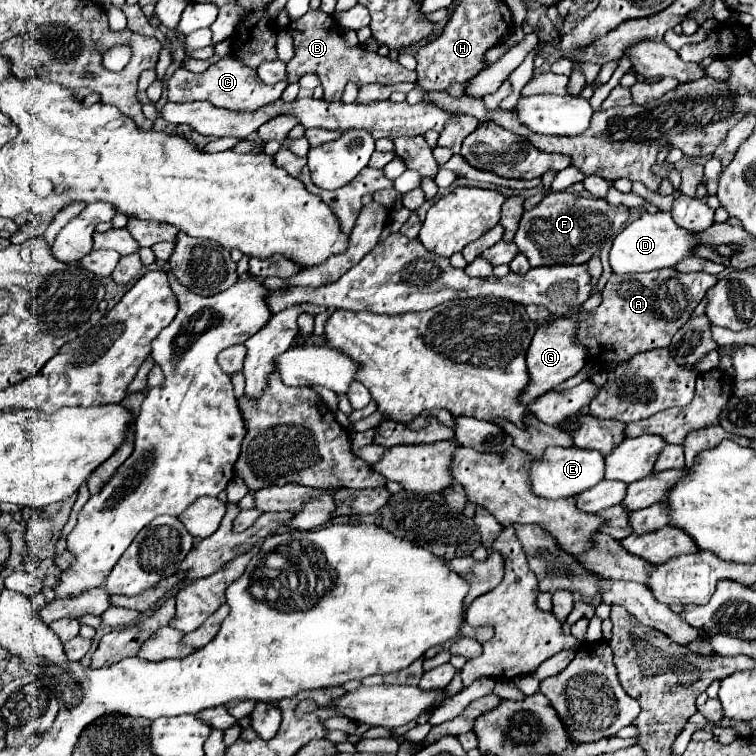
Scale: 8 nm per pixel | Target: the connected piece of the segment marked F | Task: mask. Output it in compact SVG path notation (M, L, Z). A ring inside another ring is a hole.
M547 193L543 201L533 207L531 211L525 211L519 231L515 233L515 245L521 253L527 255L527 249L531 255L527 255L529 263L533 267L537 265L577 265L589 261L595 253L603 249L607 241L611 241L619 229L627 223L629 209L625 205L613 207L607 203L607 199L593 199L593 197L575 197L571 193ZM585 213L595 213L593 219L587 219Z

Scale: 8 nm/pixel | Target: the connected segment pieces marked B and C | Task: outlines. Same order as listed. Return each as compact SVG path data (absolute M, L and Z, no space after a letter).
M309 9L303 17L291 19L287 27L287 35L293 39L295 55L287 63L287 81L295 83L299 81L305 73L315 73L321 81L321 87L325 89L325 99L327 101L339 101L343 95L343 89L349 81L357 85L367 85L367 83L381 83L381 85L393 85L401 81L417 81L417 73L405 69L399 61L391 61L389 57L381 57L375 51L365 51L365 47L355 45L349 47L339 31L335 19L321 9Z
M225 55L217 63L209 65L203 73L193 73L185 67L179 67L169 79L169 101L173 103L209 101L215 107L225 107L231 111L255 111L261 109L263 105L279 101L285 87L287 87L285 81L279 81L275 85L265 85L263 81L259 81L255 69L241 65L241 61L235 61L235 57L231 55Z

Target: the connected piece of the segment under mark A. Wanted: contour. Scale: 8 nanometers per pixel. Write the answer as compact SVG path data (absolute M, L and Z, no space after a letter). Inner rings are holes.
M659 269L633 275L627 273L627 277L611 273L607 285L603 287L603 301L595 313L577 313L577 339L589 347L589 361L595 363L629 361L641 351L669 347L675 331L679 331L689 321L691 311L715 283L715 275L675 273L675 269Z

